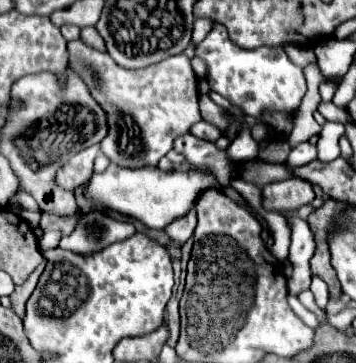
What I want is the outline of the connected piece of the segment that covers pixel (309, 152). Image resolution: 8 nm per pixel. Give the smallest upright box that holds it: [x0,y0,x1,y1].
[287,141,317,165]

